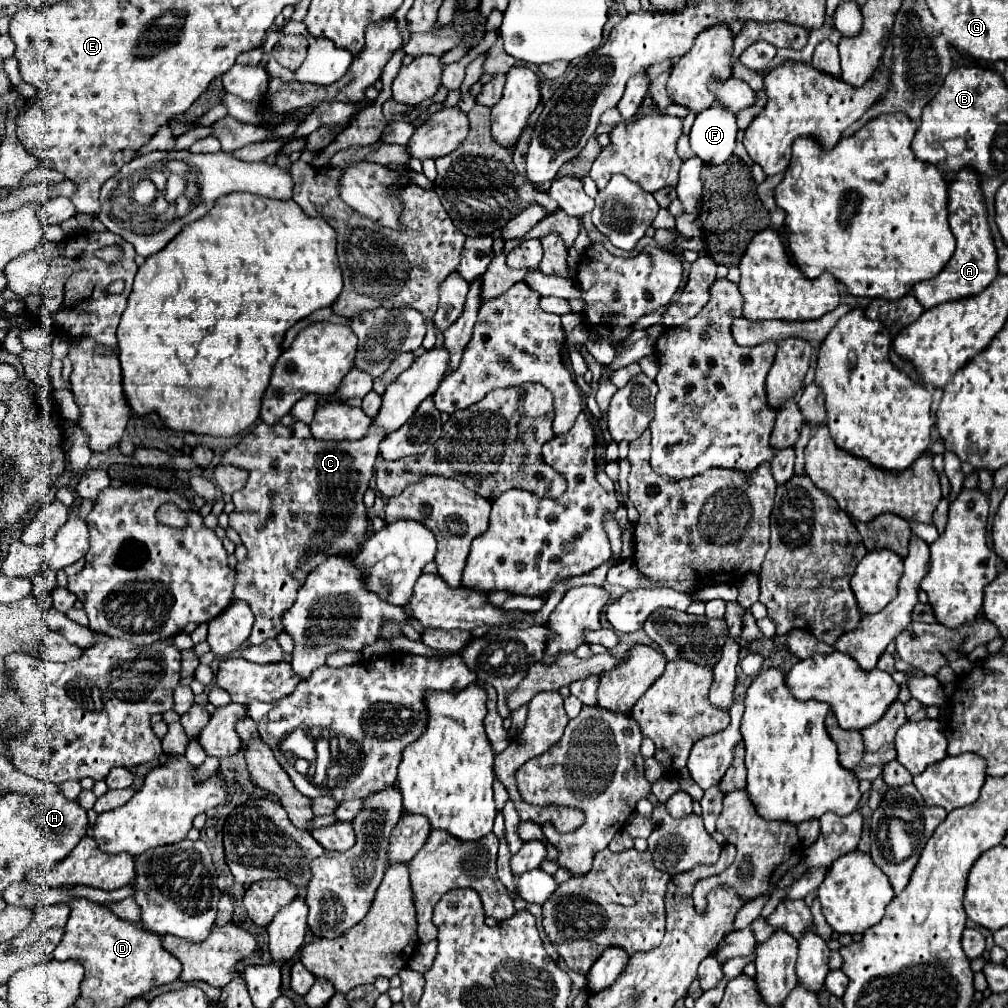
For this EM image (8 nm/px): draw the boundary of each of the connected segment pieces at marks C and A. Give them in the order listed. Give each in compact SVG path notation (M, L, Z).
M297 421L293 427L257 423L241 443L223 455L223 465L231 463L249 471L245 489L233 493L235 509L229 513L229 525L239 533L241 543L247 547L247 557L237 563L237 587L235 599L245 601L253 615L253 631L249 635L251 645L259 645L265 639L277 637L283 631L281 617L307 579L307 571L313 571L323 559L331 555L355 555L361 549L367 533L367 507L363 505L363 493L373 477L373 463L379 455L379 443L387 433L381 427L371 425L369 433L359 441L317 441L311 437L309 427Z
M961 169L949 187L949 227L957 239L957 247L947 267L931 281L921 281L913 287L915 299L923 309L931 309L945 301L957 301L981 293L997 277L997 255L993 247L993 237L989 231L985 199L979 187L979 177L973 169Z

